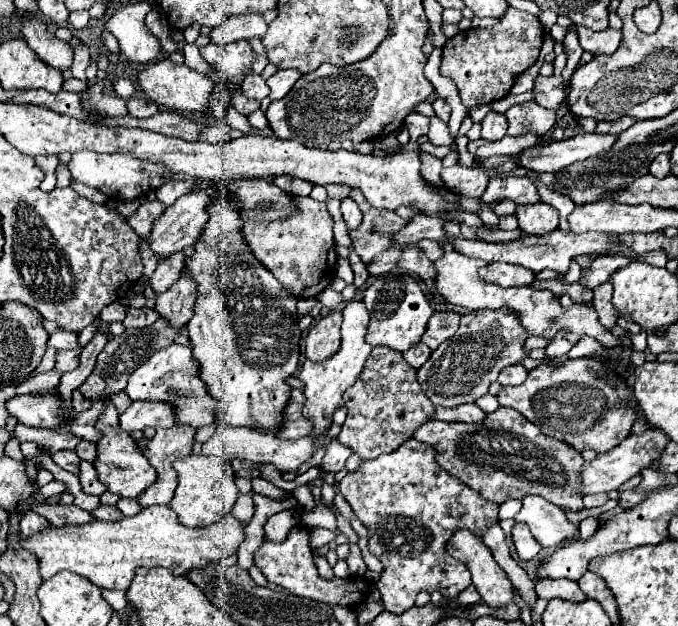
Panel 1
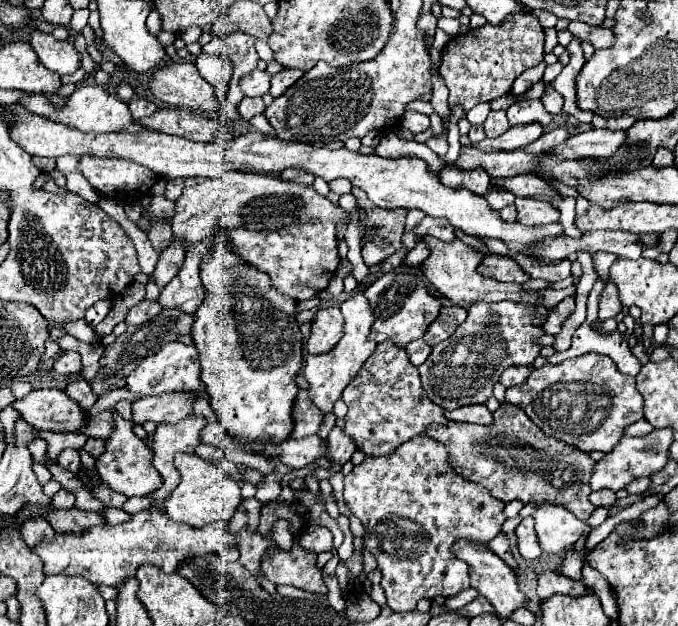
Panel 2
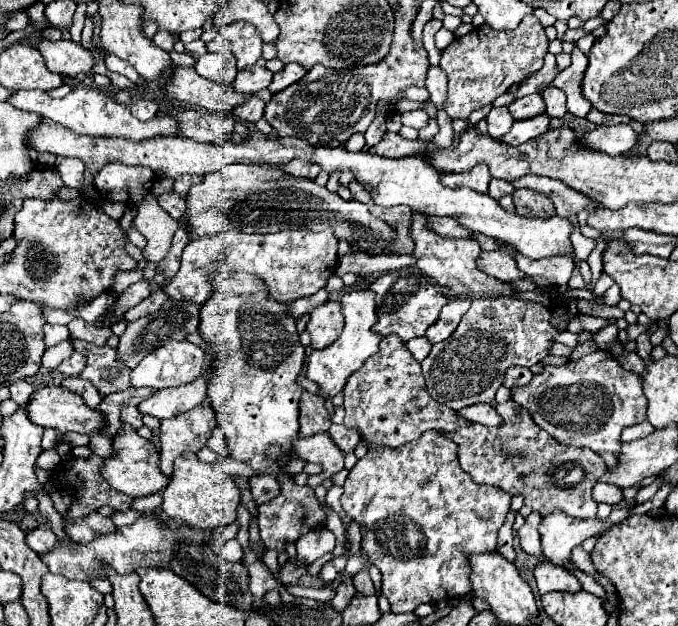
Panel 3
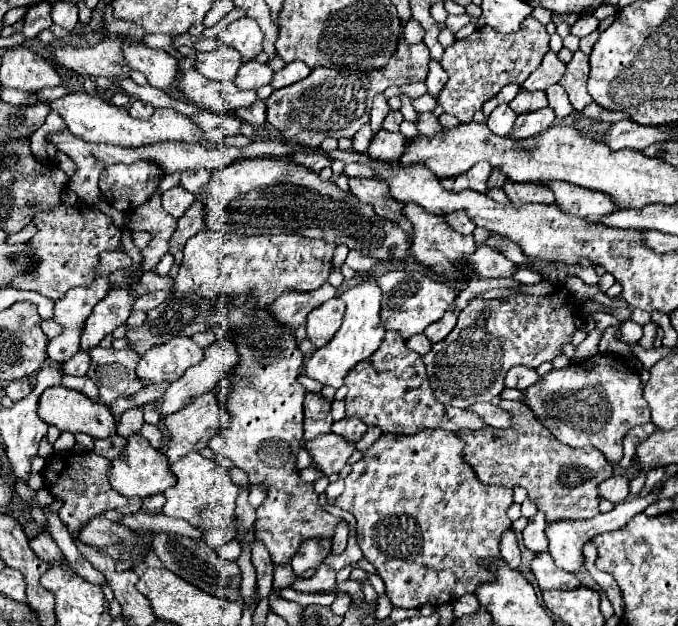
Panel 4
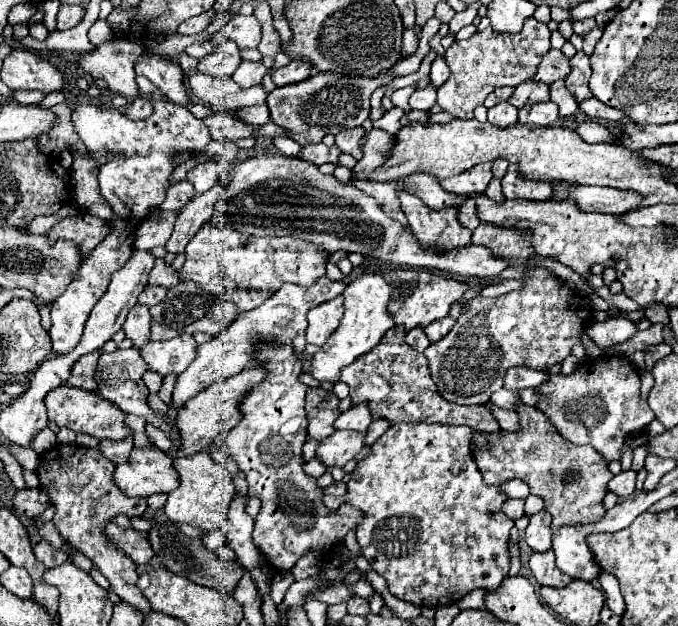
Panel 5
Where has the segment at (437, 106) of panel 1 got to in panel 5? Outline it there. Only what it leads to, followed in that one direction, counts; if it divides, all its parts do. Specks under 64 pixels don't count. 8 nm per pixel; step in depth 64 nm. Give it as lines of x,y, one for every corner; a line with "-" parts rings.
438,56
434,62
432,62
432,70
430,70
430,80
434,86
440,86
444,84
444,80
448,78
450,74
450,68
446,64
446,58
444,56

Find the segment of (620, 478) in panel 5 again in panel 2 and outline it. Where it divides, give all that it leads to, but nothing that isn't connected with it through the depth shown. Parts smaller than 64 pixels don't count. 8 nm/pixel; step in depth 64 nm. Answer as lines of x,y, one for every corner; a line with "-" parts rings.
602,488
602,490
596,490
590,494
592,498
592,504
594,506
614,506
616,504
616,492
612,492
610,488

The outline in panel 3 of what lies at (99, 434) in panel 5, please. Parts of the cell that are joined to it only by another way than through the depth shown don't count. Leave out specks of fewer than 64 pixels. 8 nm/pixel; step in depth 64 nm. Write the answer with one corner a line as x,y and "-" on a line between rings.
46,386
46,388
36,390
28,402
28,414
34,424
40,424
44,428
56,428
60,434
78,432
78,434
92,436
92,434
100,434
106,426
102,412
86,406
80,394
72,394
64,386

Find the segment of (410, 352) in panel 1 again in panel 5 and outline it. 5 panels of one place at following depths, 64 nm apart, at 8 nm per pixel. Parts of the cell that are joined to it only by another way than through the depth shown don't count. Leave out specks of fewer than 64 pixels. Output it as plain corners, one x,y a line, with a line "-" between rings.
412,328
408,334
406,334
406,342
416,348
418,352
424,352
424,348
430,344
428,336
424,334
424,328

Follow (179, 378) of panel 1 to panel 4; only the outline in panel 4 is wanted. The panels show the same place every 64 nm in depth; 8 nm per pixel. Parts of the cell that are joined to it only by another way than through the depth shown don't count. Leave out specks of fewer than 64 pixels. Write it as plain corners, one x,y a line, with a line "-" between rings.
178,336
172,342
152,346
138,362
136,374
142,382
178,380
192,364
198,364
202,348
188,336

